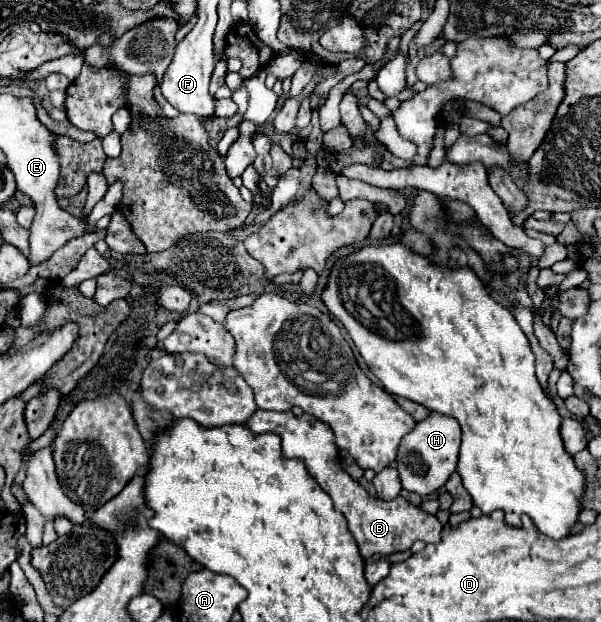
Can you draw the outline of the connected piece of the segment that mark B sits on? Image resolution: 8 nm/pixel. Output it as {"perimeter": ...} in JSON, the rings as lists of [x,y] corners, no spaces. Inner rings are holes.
{"perimeter":[[[259,409],[251,417],[251,421],[247,421],[247,427],[253,433],[277,433],[283,439],[283,455],[297,457],[297,459],[305,461],[311,477],[315,477],[315,481],[325,489],[325,493],[331,495],[335,509],[345,517],[347,529],[351,531],[363,561],[371,559],[375,553],[389,557],[391,553],[411,549],[411,545],[417,539],[421,539],[425,543],[441,541],[443,525],[433,515],[421,511],[419,507],[411,505],[403,497],[395,497],[391,501],[375,499],[357,481],[353,481],[344,469],[341,469],[335,435],[331,433],[331,427],[325,425],[323,421],[319,421],[307,413],[301,417],[295,417],[291,411],[279,413],[279,411],[261,411]]]}

